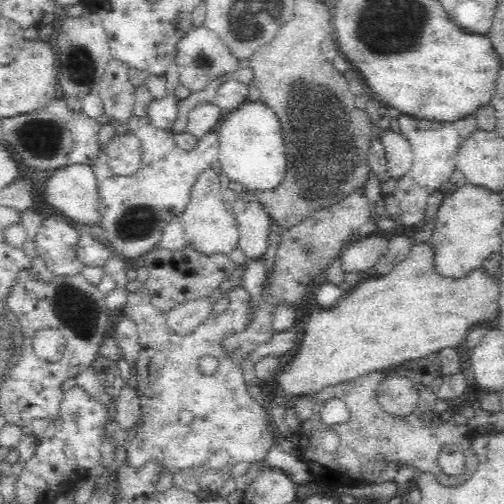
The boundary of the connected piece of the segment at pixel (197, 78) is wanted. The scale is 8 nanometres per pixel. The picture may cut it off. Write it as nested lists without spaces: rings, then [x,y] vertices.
[[[205,24],[191,26],[181,34],[174,44],[174,60],[179,72],[179,82],[186,84],[194,91],[202,90],[216,76],[240,68],[238,61],[227,50],[217,34]]]

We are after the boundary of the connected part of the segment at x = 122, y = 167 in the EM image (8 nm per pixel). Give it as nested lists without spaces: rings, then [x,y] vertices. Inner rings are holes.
[[[131,131],[116,133],[108,142],[108,159],[116,174],[122,176],[134,176],[142,168],[144,145],[142,139]]]

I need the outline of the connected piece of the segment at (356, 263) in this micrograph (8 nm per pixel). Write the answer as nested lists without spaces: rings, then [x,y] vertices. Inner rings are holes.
[[[367,235],[354,239],[340,254],[336,267],[342,275],[353,271],[363,273],[373,266],[376,256],[382,252],[384,246],[386,246],[386,239],[378,236]]]

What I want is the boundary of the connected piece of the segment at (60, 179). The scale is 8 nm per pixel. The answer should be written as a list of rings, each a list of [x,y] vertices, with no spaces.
[[[72,165],[54,170],[54,174],[48,178],[46,202],[55,206],[66,216],[88,226],[101,226],[105,221],[106,201],[102,197],[100,179],[93,167],[86,165]]]

